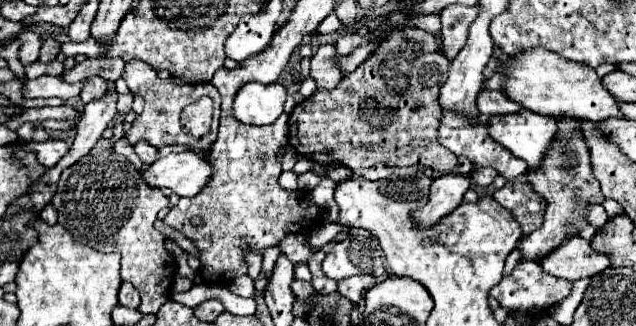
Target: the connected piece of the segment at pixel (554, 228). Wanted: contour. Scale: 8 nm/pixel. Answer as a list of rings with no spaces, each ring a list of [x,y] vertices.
[[[558,118],[558,136],[546,154],[542,166],[538,170],[528,170],[526,172],[530,178],[532,188],[546,198],[546,214],[544,214],[544,224],[534,230],[532,234],[520,238],[518,250],[522,252],[522,260],[542,260],[544,252],[554,252],[562,240],[570,240],[570,236],[580,234],[588,224],[586,224],[586,212],[590,212],[590,206],[602,204],[604,196],[600,192],[600,184],[592,174],[590,166],[590,154],[586,150],[586,142],[582,134],[576,128],[574,118]]]

